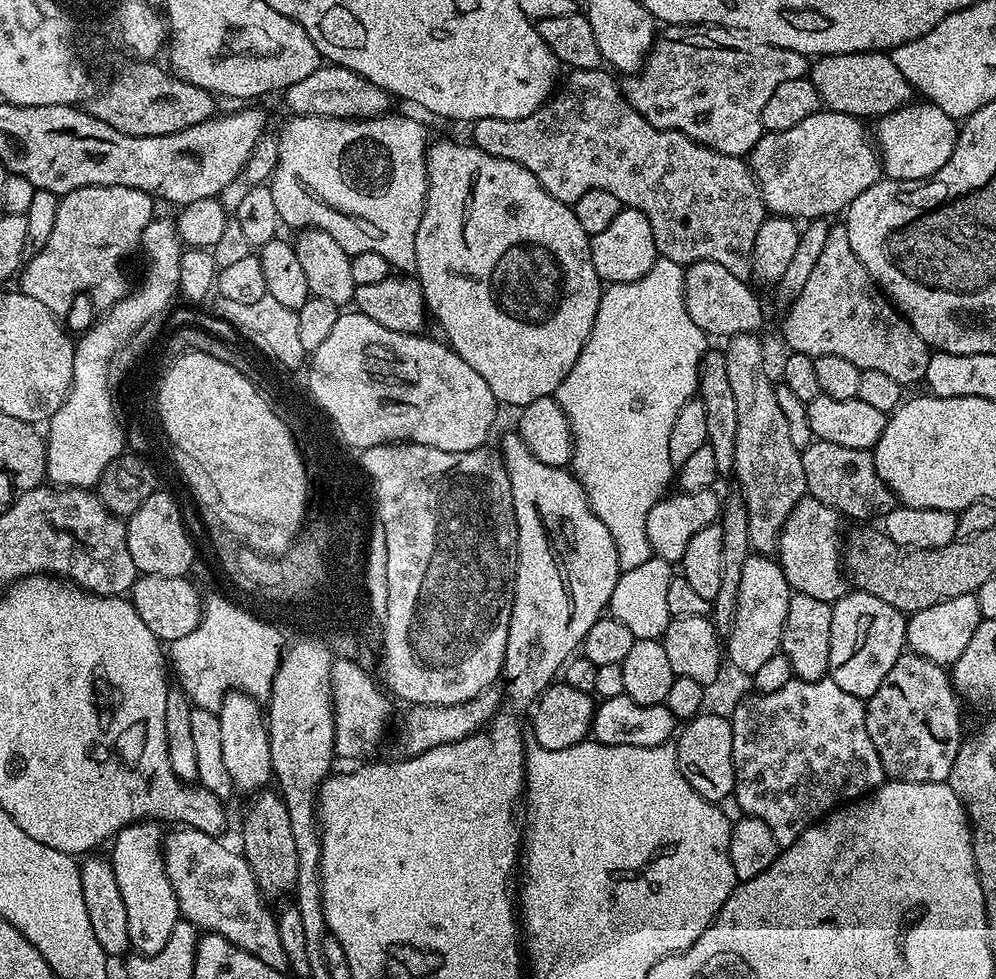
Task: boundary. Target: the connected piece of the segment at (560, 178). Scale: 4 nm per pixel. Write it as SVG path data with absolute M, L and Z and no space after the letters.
M598 67L590 70L569 71L565 80L563 77L554 98L549 99L543 108L526 118L518 118L517 120L482 118L475 121L471 125L471 143L481 148L486 154L494 154L498 158L506 158L510 162L518 162L522 166L526 166L526 170L530 170L530 174L534 174L534 178L538 178L538 182L542 182L544 189L563 204L575 205L576 200L582 198L582 194L586 194L586 190L610 190L610 194L614 194L614 198L618 198L618 202L623 207L642 210L646 214L646 218L650 218L650 230L654 230L656 251L663 259L672 260L681 266L706 259L708 257L708 200L740 200L740 196L744 196L744 200L752 200L752 187L756 185L756 182L752 179L749 161L738 156L727 156L721 152L710 150L681 132L650 126L650 122L646 122L646 118L642 118L642 114L638 114L638 110L634 110L634 106L630 106L618 80L616 84L615 78L617 79L617 77L611 71L608 71L609 73L604 71L608 70Z

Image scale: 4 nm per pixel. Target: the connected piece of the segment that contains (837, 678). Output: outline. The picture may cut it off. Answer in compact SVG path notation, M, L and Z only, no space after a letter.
M849 590L841 600L832 605L830 618L830 662L828 663L827 679L833 680L846 694L854 694L862 701L882 686L882 678L890 674L890 666L898 662L898 658L906 651L906 630L908 622L905 613L899 612L894 606L882 602L882 598L874 598L874 594L866 594L859 590Z

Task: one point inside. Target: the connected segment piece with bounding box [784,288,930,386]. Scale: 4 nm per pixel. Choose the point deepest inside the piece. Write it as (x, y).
(873, 335)

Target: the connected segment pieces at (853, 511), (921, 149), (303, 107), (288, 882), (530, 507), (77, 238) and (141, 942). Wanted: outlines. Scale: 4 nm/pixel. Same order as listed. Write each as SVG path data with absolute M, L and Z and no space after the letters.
M813 439L809 448L800 453L802 474L806 474L807 495L818 498L841 517L853 516L856 522L864 522L867 516L883 517L894 506L892 491L882 482L876 469L876 457L867 448L834 446L834 442Z
M909 102L875 121L874 143L880 153L882 172L889 180L924 180L933 176L954 154L957 121L950 119L936 104Z
M329 63L314 70L302 82L294 82L282 93L284 104L292 116L310 118L338 118L339 120L372 120L375 116L389 115L388 100L390 93L374 86L354 70L343 68L340 64Z
M261 790L251 797L252 805L244 816L244 848L242 855L250 866L254 878L258 882L261 893L271 898L279 892L293 891L298 878L298 850L294 847L294 830L290 830L290 814L286 810L284 797L276 790Z
M511 435L504 440L502 455L514 498L514 514L518 526L518 566L512 587L510 634L506 642L508 655L503 675L509 676L510 699L532 702L542 692L540 676L549 672L554 676L552 678L559 677L561 666L577 655L587 632L605 615L622 569L614 538L610 538L610 530L606 530L602 518L592 512L588 495L584 493L584 487L575 475L568 468L555 468L546 466L546 462L538 462L538 458L526 450L520 435Z
M86 186L60 197L58 214L54 217L54 230L50 238L46 238L46 246L38 250L38 254L27 257L22 271L19 273L19 291L25 292L34 302L42 302L46 310L55 312L71 303L74 291L89 288L99 275L118 272L118 264L126 264L128 255L137 251L142 230L154 218L152 212L153 197L142 190L130 190L130 186Z
M156 822L127 824L111 841L112 869L118 878L118 890L122 890L122 902L126 902L126 919L130 930L132 948L139 955L153 956L166 946L176 923L182 919L178 898L166 878L161 825Z

